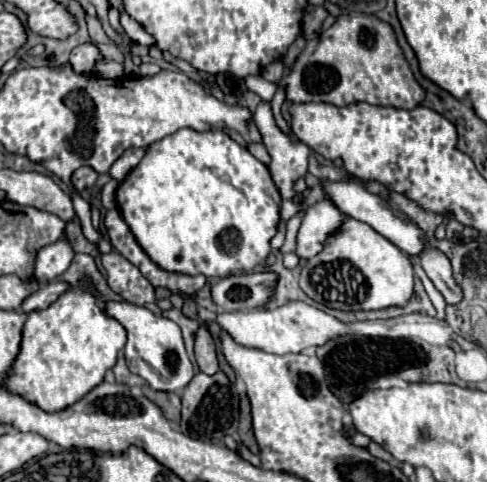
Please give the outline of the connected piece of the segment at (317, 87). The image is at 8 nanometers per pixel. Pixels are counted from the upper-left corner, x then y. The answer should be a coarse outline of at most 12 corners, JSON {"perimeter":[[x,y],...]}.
{"perimeter":[[339,16],[279,86],[287,102],[425,100],[393,28]]}

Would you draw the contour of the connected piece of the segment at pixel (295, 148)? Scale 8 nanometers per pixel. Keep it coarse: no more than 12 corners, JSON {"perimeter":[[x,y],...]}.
{"perimeter":[[271,102],[255,110],[255,124],[271,156],[281,196],[307,174],[311,148],[285,136]]}

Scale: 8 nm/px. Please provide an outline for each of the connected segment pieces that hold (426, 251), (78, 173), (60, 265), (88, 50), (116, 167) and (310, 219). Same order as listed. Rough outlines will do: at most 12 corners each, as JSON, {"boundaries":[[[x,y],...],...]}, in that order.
{"boundaries":[[[427,246],[419,262],[445,296],[447,304],[461,300],[451,262],[441,250]],[[91,166],[77,168],[71,184],[77,192],[91,188],[97,174]],[[67,238],[37,252],[35,278],[49,282],[73,260]],[[95,44],[73,48],[73,70],[89,74],[101,52]],[[129,148],[107,172],[121,182],[139,164],[145,150]],[[331,200],[305,210],[295,254],[309,260],[343,224]]]}

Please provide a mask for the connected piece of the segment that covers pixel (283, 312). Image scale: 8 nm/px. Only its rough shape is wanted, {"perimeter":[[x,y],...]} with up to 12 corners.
{"perimeter":[[305,304],[219,312],[237,344],[301,352],[349,334],[345,322]]}

